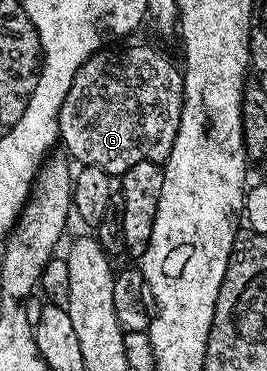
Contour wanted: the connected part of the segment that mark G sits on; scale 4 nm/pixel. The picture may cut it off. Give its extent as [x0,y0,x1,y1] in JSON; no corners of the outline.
[58,48,184,178]

